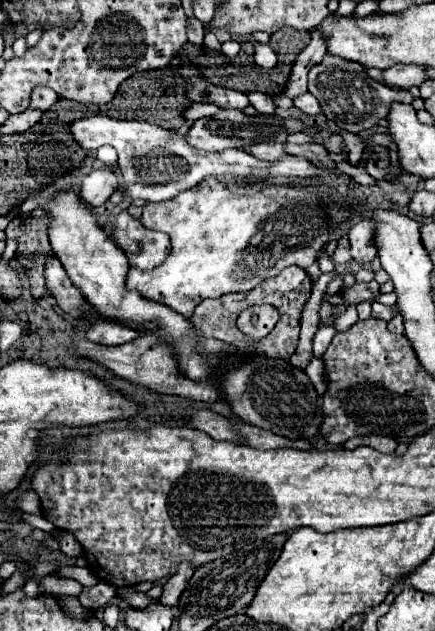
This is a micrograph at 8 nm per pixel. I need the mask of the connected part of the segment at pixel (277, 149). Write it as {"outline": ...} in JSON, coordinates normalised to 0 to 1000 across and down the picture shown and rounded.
{"outline":[[[598,225],[598,228],[566,231],[561,241],[593,247],[593,254],[639,254],[653,244],[653,231],[639,225]]]}

